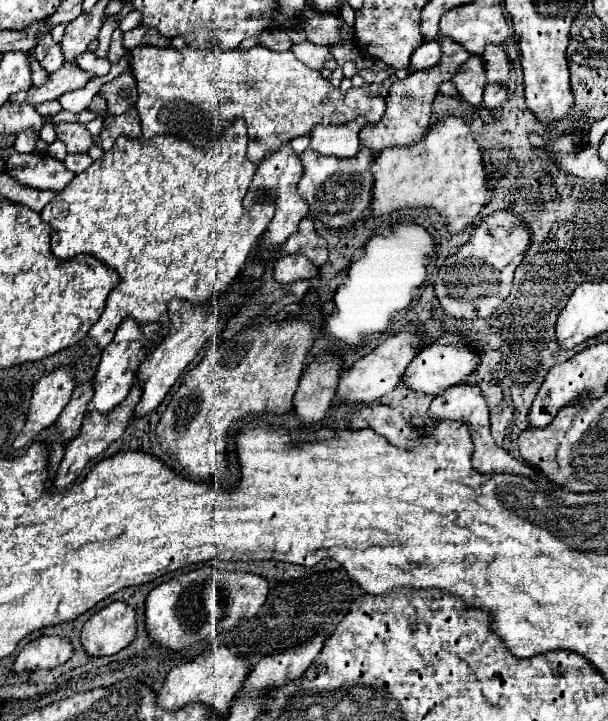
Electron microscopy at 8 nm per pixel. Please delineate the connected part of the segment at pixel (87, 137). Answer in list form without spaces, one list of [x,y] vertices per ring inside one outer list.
[[[72,123],[72,129],[56,129],[56,135],[66,143],[68,153],[86,153],[94,143],[92,135],[82,123]]]

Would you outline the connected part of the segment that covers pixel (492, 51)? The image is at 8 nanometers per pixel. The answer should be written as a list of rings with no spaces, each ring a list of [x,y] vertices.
[[[490,45],[482,53],[486,61],[486,77],[488,83],[498,83],[498,85],[508,85],[510,79],[510,59],[504,53],[500,45]]]

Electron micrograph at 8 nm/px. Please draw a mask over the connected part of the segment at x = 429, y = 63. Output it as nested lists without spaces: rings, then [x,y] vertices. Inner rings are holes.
[[[424,41],[410,57],[410,65],[414,69],[430,69],[436,67],[440,63],[442,51],[440,51],[440,43],[438,41]]]

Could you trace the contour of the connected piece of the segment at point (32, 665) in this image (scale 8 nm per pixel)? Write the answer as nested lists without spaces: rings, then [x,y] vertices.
[[[38,637],[20,651],[12,673],[54,669],[72,657],[72,643],[62,637]]]

